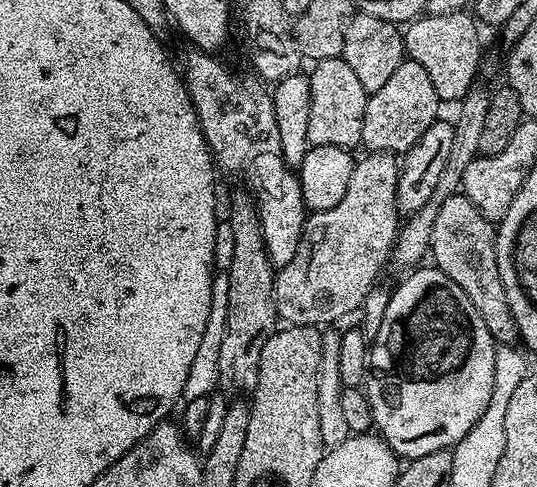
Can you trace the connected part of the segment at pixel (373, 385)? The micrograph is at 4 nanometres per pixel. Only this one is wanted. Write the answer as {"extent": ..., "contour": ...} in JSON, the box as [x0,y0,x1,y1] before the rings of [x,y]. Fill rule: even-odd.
{"extent":[366,265,498,461],"contour":[[[424,265],[403,277],[405,279],[397,285],[396,291],[394,287],[389,294],[386,317],[382,317],[382,329],[378,329],[375,339],[370,343],[371,371],[366,379],[366,394],[372,406],[372,421],[375,430],[396,456],[407,461],[426,457],[426,453],[447,451],[455,447],[458,441],[462,441],[462,437],[466,437],[470,429],[474,429],[478,417],[482,417],[482,413],[486,413],[486,405],[490,405],[490,393],[494,393],[494,357],[498,344],[492,338],[490,329],[486,329],[482,317],[478,317],[478,309],[470,305],[470,297],[466,297],[466,293],[462,293],[462,289],[458,289],[458,285],[454,285],[454,281],[450,281],[450,277],[446,277],[446,273],[442,273],[439,267]]]}

